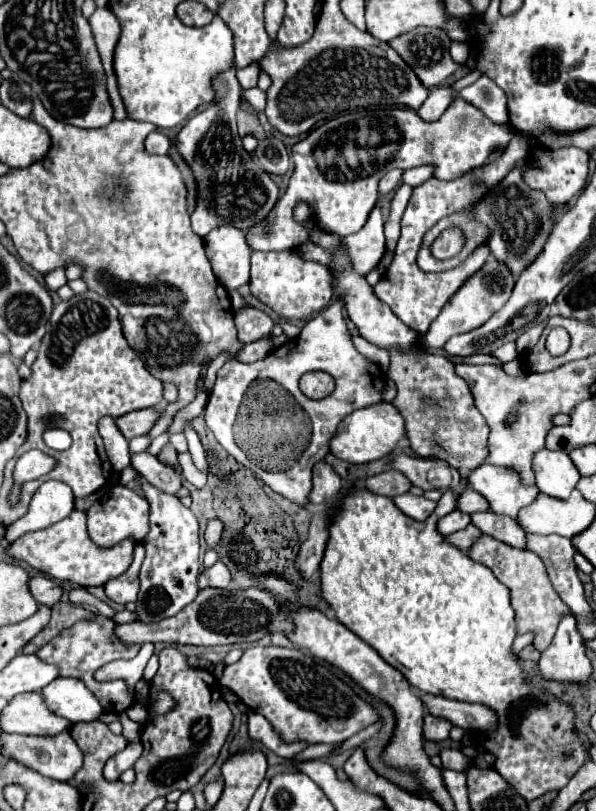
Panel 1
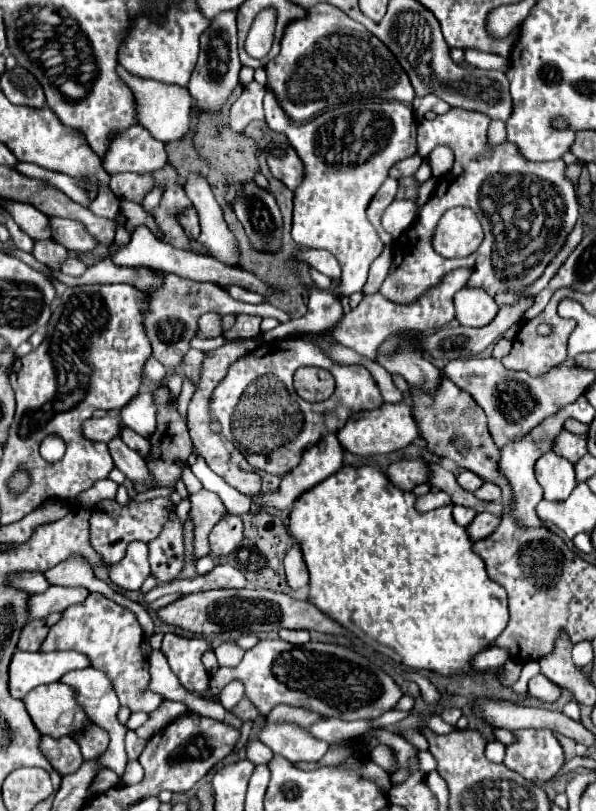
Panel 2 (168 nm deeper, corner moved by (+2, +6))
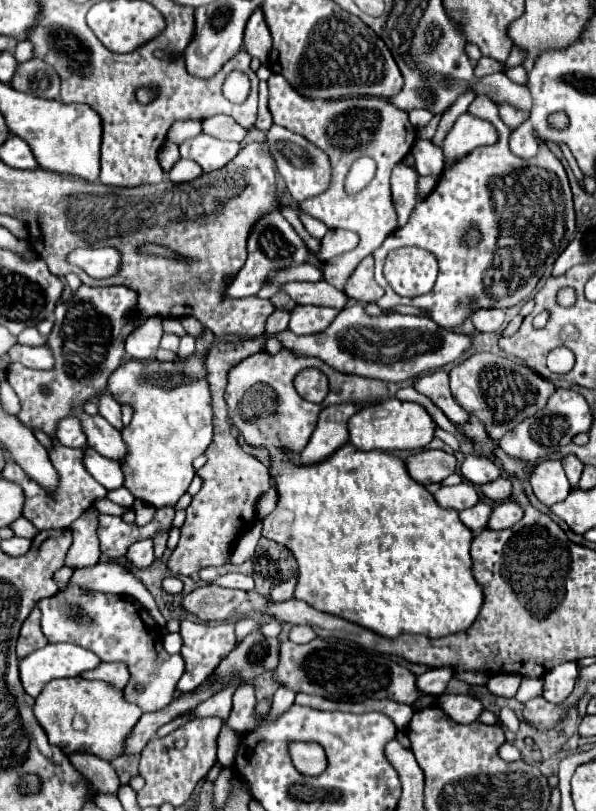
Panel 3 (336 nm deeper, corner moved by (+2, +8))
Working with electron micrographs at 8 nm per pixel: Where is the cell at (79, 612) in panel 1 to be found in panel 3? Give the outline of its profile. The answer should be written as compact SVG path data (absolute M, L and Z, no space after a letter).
M35 607L29 617L25 619L23 627L21 627L21 633L19 633L19 641L17 641L17 657L23 659L27 657L29 653L41 649L47 645L47 639L41 631L41 611Z

